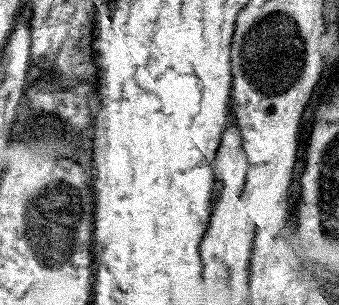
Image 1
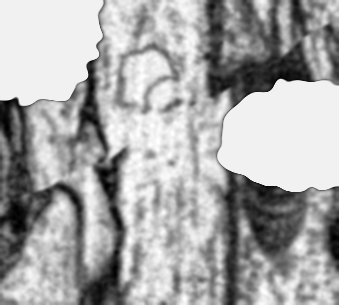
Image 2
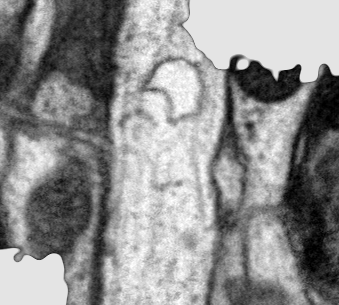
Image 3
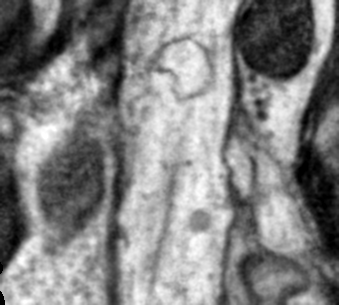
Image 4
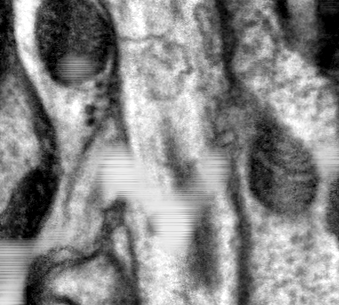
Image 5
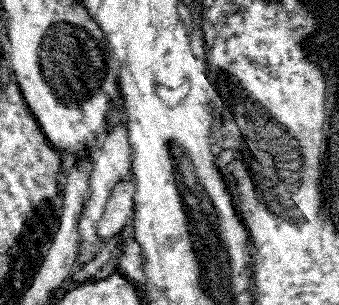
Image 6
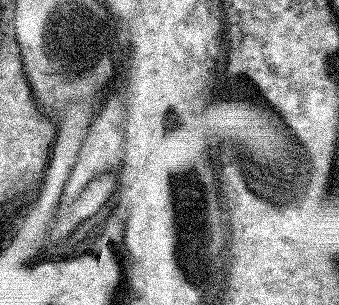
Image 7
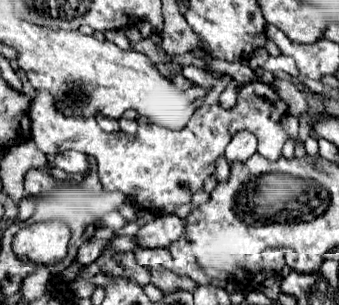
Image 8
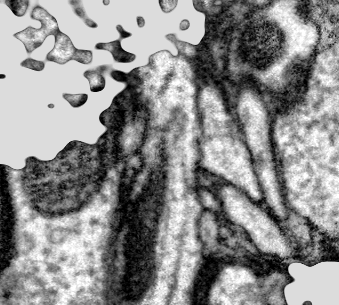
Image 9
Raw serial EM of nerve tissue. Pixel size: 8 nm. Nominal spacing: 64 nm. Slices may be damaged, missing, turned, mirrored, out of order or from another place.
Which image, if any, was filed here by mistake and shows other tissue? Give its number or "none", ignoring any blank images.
8

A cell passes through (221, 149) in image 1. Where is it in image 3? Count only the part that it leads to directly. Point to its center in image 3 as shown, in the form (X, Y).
(227, 173)

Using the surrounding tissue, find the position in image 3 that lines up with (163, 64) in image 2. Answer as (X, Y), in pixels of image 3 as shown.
(157, 77)

